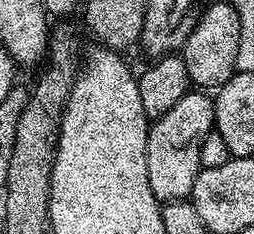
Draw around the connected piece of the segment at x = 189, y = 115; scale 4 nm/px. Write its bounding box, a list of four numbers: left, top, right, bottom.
[145,91,215,203]

